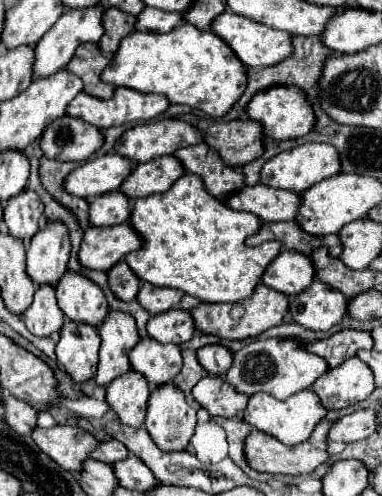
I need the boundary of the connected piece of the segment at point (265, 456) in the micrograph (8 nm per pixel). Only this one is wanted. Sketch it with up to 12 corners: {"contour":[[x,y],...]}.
{"contour":[[321,421],[295,447],[253,431],[245,439],[251,469],[271,475],[307,475],[329,461]]}

